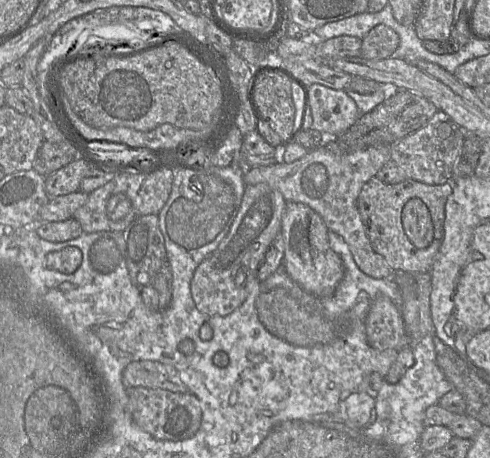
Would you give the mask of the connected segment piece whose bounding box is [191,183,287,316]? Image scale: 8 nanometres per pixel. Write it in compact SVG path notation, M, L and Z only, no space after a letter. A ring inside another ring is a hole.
M267 183L246 186L242 203L228 234L194 272L191 293L200 312L226 316L246 300L267 250L282 232L286 203L282 193Z

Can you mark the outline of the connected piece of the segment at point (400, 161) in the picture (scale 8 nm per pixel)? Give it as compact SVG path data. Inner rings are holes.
M439 110L426 125L391 145L391 159L405 173L406 179L430 185L443 184L454 179L454 165L465 138L465 131Z

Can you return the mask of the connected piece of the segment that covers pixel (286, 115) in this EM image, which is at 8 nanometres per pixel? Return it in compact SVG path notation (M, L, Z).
M276 71L262 73L255 85L254 99L264 121L280 138L293 134L296 111L292 81L286 75Z

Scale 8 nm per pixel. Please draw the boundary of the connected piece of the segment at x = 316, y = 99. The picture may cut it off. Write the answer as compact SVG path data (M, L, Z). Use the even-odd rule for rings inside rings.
M312 84L309 86L309 101L313 117L312 129L326 137L341 135L362 115L345 90Z

